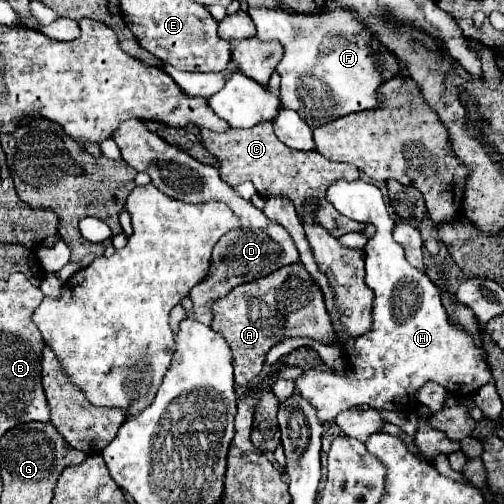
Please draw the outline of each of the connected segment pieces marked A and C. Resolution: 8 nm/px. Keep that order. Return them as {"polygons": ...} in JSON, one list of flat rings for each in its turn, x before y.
{"polygons":[[[302,262,288,264,286,268,280,268,260,280,248,282,246,286,236,286,226,298,222,298,214,304,212,330,222,334,234,352,234,378,236,378,238,386,248,386,262,372,268,350,274,344,278,344,280,340,290,338,290,336,302,336,302,338,312,338,322,344,328,344,332,338,332,322,330,322,330,314,324,304,322,290,312,280,312,276,308,274,308,270,304,268]],[[272,122,252,126,252,128,230,128,222,134,212,132,212,130,202,130,202,142,204,142,206,150,218,158,222,180,228,182,230,186,238,186,246,180,250,180,250,182,254,182,258,194,262,194,266,198,288,196,294,202,298,214,302,214,302,206,304,206,306,198,316,196,320,200,320,208,314,214,316,222,320,226,324,226,332,236,338,238,338,236,344,236,344,234,356,232,356,230,364,232,368,238,374,236,372,224,354,222,354,220,342,216,338,210,334,210,334,206,330,206,330,202,326,202,326,190,328,190,330,182,334,182,334,178,346,178,346,180,360,178,360,172,356,166,330,162,330,160,322,158,322,154,318,154,316,150,310,154,290,150,286,144,282,144,276,138,276,134,272,130]]]}

